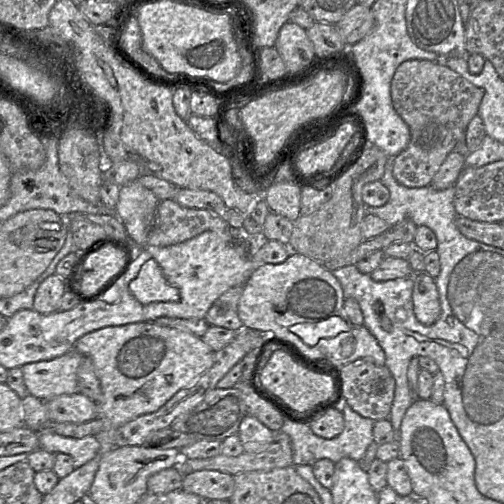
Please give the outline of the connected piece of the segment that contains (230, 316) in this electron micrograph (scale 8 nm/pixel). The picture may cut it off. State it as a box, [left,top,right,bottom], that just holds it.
[205,286,243,332]

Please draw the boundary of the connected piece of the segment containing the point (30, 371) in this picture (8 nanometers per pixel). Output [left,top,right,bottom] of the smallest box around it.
[21,349,83,400]

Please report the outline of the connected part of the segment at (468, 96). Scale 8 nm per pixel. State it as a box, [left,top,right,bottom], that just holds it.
[390,59,484,188]

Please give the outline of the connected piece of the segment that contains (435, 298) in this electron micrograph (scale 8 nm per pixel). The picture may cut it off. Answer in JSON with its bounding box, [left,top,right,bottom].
[413,272,441,325]

